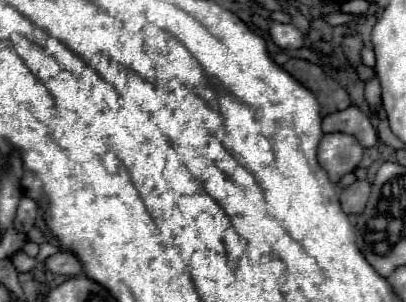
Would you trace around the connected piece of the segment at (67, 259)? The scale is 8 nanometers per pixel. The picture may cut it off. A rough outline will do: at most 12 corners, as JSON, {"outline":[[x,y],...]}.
{"outline":[[71,250],[49,256],[49,272],[77,276],[83,264]]}

